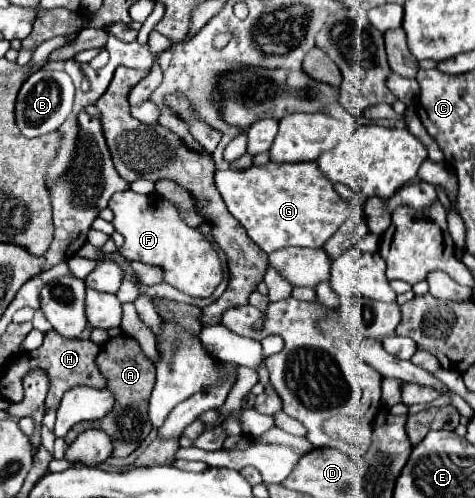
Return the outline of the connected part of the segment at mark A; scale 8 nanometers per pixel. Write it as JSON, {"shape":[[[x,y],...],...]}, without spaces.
{"shape":[[[115,337],[107,345],[101,347],[101,351],[97,355],[97,365],[99,365],[101,373],[107,377],[107,389],[115,395],[115,407],[99,421],[87,421],[87,423],[75,425],[67,433],[65,441],[73,443],[87,429],[101,429],[113,441],[113,457],[127,457],[141,445],[141,441],[151,431],[151,425],[147,419],[147,409],[149,409],[149,395],[151,395],[151,389],[155,383],[155,367],[151,367],[147,355],[143,355],[141,347],[135,341],[123,341],[123,337]]]}

